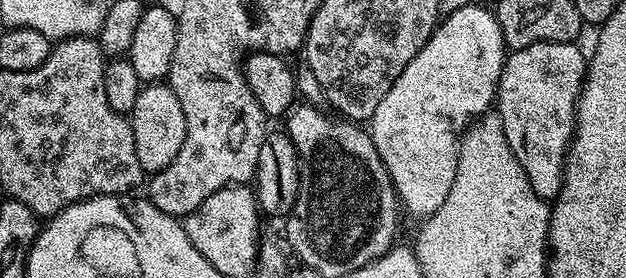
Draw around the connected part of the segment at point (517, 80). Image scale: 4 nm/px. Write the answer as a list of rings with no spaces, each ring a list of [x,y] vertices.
[[[539,43],[530,45],[526,49],[512,51],[504,60],[504,72],[500,78],[500,84],[496,90],[495,106],[498,108],[498,114],[502,121],[502,129],[506,133],[506,141],[510,141],[510,149],[514,149],[514,157],[522,165],[522,173],[530,181],[530,189],[538,193],[538,197],[549,201],[555,200],[556,194],[560,192],[560,186],[564,184],[564,161],[568,158],[568,148],[572,145],[572,134],[576,131],[576,105],[580,101],[580,91],[584,88],[584,76],[588,70],[588,59],[579,51],[576,43]]]

